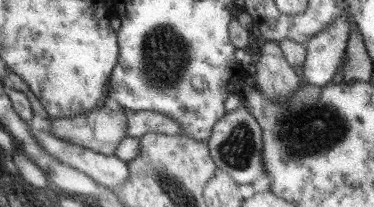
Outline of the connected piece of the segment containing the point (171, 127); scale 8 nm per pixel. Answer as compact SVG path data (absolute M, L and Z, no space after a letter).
M125 109L125 113L129 116L128 136L140 138L146 133L184 135L178 120L170 119L168 115L149 110L133 111L130 109Z

